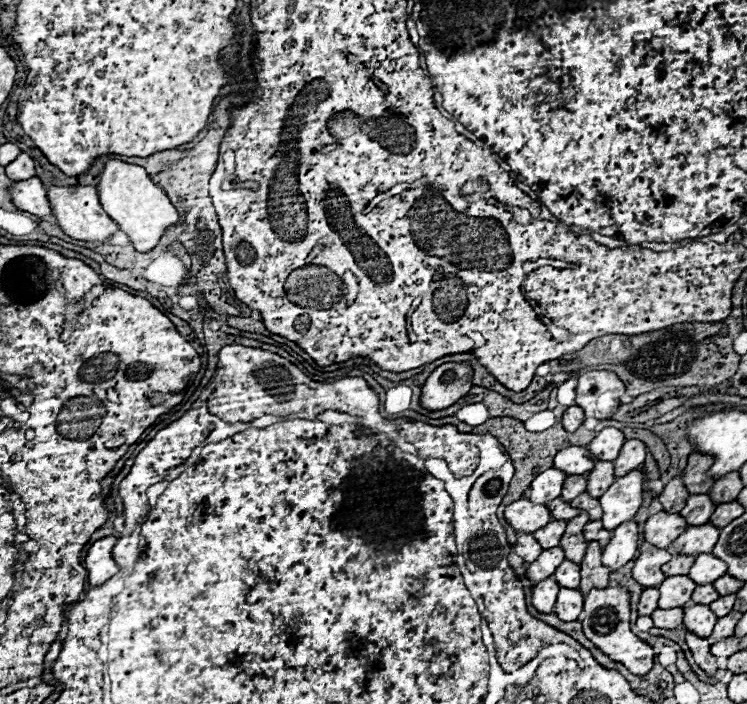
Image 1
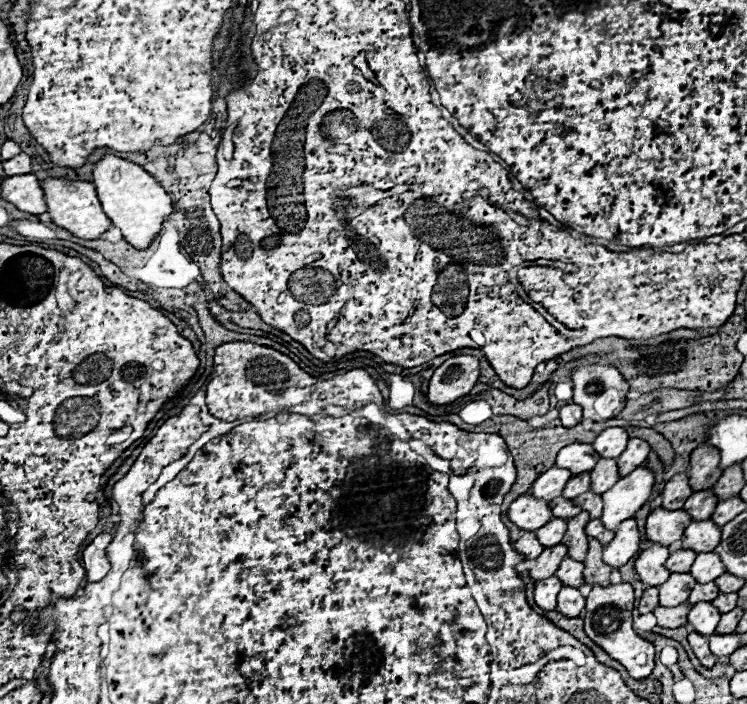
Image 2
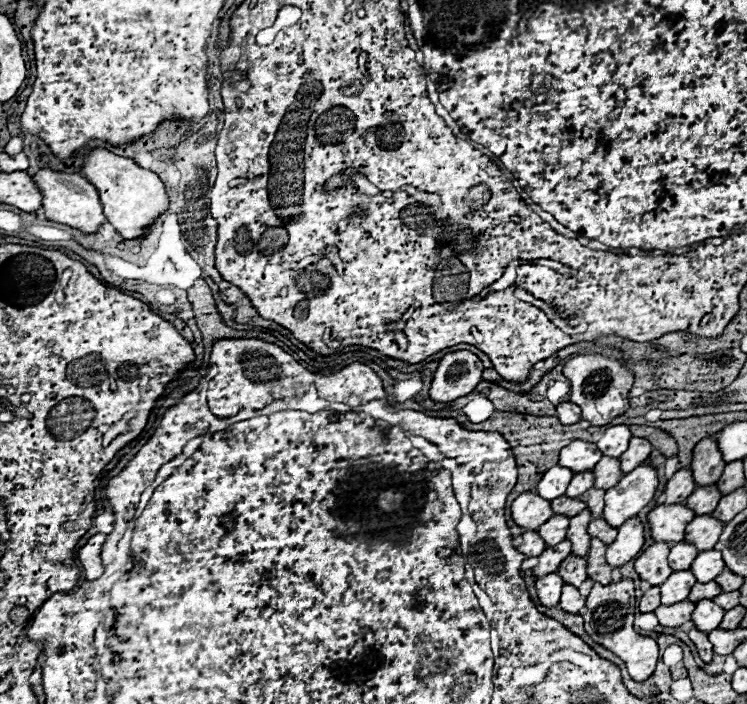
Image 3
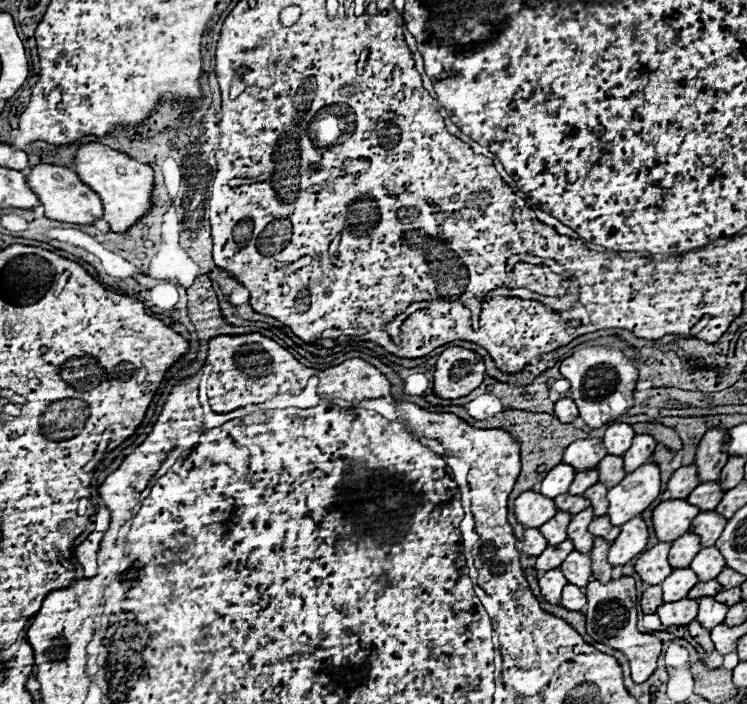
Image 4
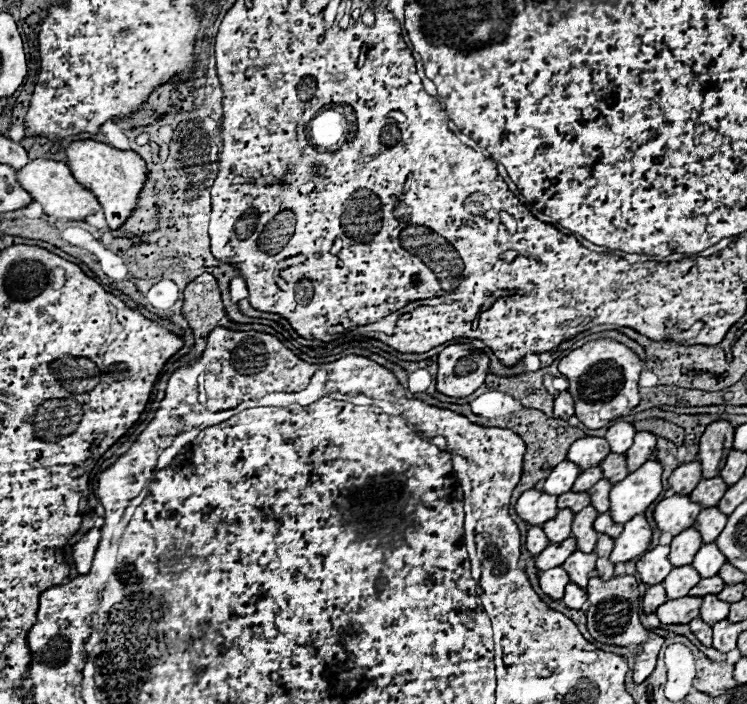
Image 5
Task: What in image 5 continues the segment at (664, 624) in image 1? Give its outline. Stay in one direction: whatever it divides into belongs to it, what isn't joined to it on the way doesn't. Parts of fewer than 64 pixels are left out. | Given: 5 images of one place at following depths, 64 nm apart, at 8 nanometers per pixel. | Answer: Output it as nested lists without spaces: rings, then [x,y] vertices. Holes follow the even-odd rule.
[[[684,596],[684,598],[668,600],[662,606],[658,606],[656,616],[660,618],[662,624],[688,624],[690,620],[698,618],[700,606],[702,606],[702,598]]]

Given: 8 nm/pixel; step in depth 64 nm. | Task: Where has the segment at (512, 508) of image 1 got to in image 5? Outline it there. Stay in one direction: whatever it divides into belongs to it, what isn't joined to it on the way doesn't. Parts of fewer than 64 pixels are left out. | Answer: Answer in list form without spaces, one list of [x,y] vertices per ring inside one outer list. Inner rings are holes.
[[[526,490],[516,502],[516,512],[528,524],[534,524],[534,526],[538,524],[540,526],[540,524],[552,520],[558,514],[556,498],[558,496],[544,494],[540,490]]]

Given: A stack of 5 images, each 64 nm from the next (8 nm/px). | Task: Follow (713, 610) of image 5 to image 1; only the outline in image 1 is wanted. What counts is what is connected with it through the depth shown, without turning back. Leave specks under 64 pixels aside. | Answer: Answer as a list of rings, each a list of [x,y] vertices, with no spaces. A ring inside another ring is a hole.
[[[684,606],[684,628],[700,638],[708,638],[712,634],[714,624],[718,622],[716,614],[712,614],[710,606]]]

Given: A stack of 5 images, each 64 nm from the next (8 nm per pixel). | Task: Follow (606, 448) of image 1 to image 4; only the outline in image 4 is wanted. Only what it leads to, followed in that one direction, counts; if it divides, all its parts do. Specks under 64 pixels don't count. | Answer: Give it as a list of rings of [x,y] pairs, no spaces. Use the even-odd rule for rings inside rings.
[[[612,424],[606,430],[606,436],[602,440],[604,440],[608,454],[622,456],[628,450],[628,446],[632,444],[632,438],[634,438],[634,430],[630,424]]]

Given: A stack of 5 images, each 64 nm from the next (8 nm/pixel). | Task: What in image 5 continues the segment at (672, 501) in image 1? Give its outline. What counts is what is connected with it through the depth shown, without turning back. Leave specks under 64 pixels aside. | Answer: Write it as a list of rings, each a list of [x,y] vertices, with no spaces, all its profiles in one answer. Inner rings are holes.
[[[698,460],[694,462],[688,462],[688,464],[680,464],[672,476],[670,476],[670,488],[676,492],[676,494],[690,494],[696,484],[702,480],[702,466]]]

